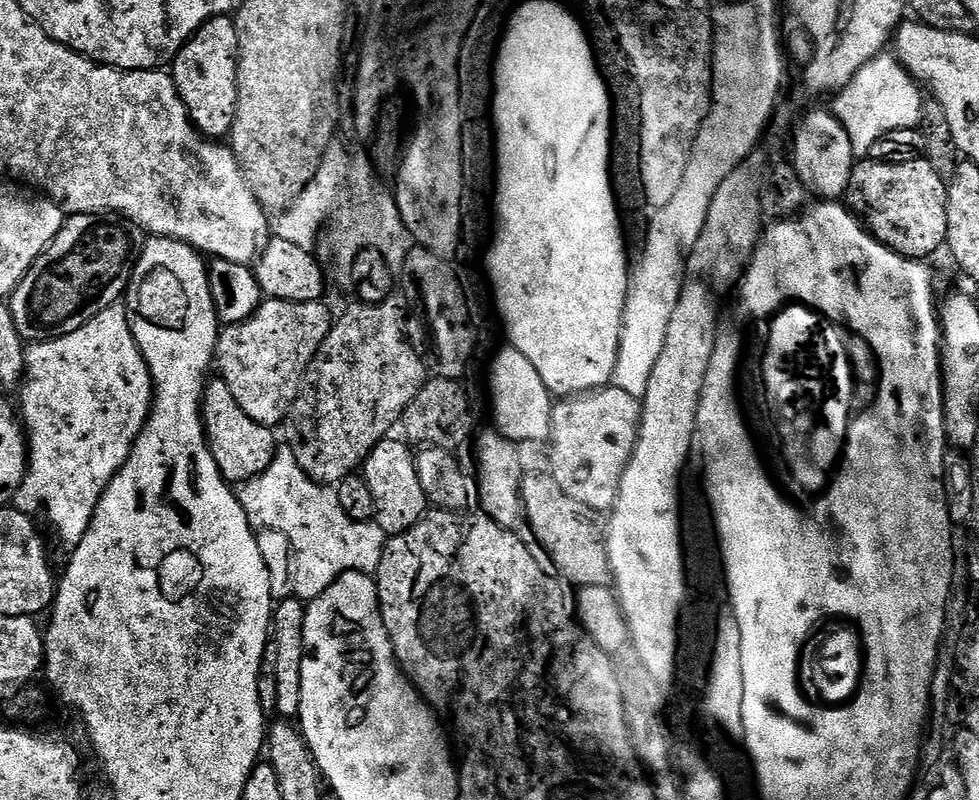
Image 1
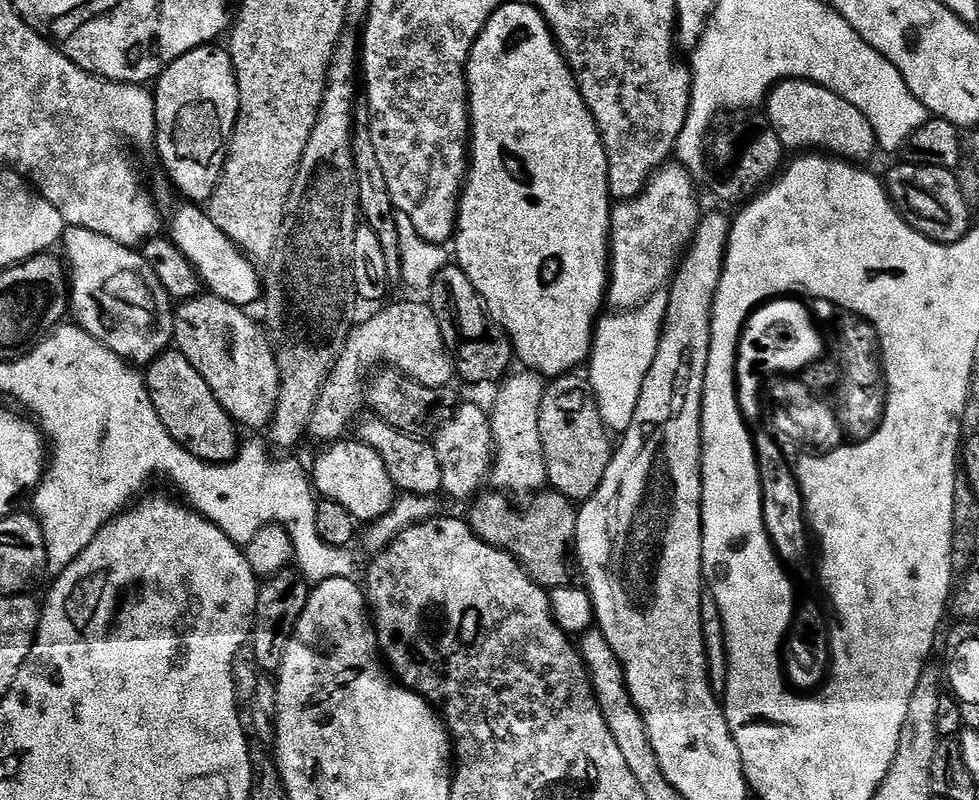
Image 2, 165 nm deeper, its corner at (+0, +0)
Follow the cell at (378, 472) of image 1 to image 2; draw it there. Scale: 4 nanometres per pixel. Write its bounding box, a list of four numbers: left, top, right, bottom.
[310,438,398,525]

